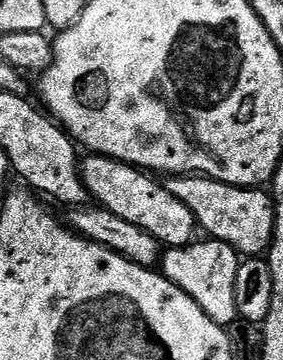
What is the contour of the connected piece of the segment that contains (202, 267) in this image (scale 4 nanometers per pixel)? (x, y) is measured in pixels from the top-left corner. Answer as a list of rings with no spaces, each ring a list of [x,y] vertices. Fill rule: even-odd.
[[[208,237],[202,240],[202,243],[194,241],[188,247],[168,248],[160,260],[159,271],[176,287],[183,289],[183,293],[187,293],[187,297],[191,297],[211,321],[227,329],[239,317],[235,305],[235,277],[239,277],[243,259],[235,248],[223,241]]]

